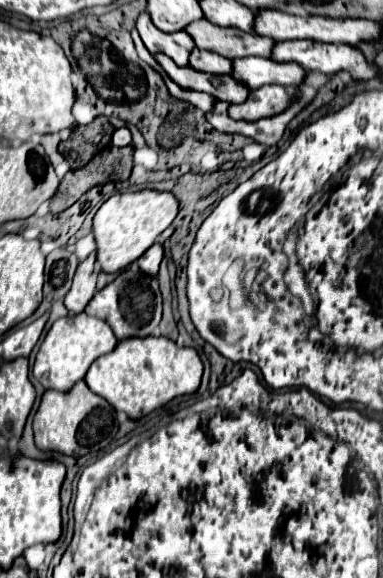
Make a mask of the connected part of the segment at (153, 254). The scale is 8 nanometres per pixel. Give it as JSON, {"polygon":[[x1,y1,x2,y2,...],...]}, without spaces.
{"polygon":[[153,244,153,246,137,260,137,266,141,268,143,274,155,276,157,270,159,270,161,258,163,258,163,246,161,246,161,244]]}

